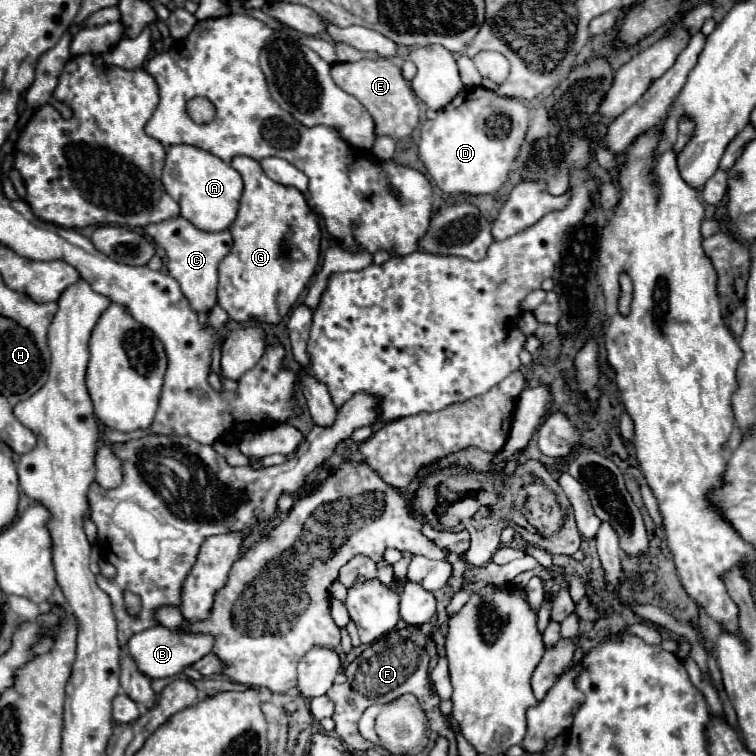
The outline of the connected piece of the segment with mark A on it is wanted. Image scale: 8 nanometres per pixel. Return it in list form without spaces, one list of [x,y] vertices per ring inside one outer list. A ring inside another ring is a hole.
[[[188,144],[170,146],[166,154],[162,184],[166,192],[180,204],[180,216],[184,216],[200,230],[228,230],[230,224],[236,220],[242,196],[242,178],[230,164],[222,162],[218,156],[206,150]]]

